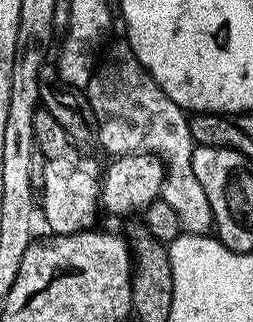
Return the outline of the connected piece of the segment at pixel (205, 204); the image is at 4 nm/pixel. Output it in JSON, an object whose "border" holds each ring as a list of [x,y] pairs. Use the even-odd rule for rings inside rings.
{"border":[[[122,48],[115,54],[115,59],[112,62],[104,61],[102,65],[96,69],[91,76],[91,82],[85,88],[85,93],[89,104],[93,108],[93,116],[97,116],[97,124],[95,125],[97,131],[97,142],[100,142],[105,149],[108,150],[108,155],[118,156],[120,154],[149,154],[160,159],[165,167],[165,177],[163,180],[163,192],[161,197],[165,200],[165,204],[169,204],[173,208],[173,212],[177,212],[177,220],[181,220],[184,231],[188,234],[211,234],[215,217],[213,216],[213,208],[209,208],[209,196],[205,196],[205,188],[201,188],[201,180],[197,180],[197,176],[193,176],[193,152],[195,151],[195,143],[191,141],[191,133],[189,132],[189,118],[183,109],[177,104],[173,104],[173,100],[169,100],[169,96],[165,96],[165,92],[153,80],[153,76],[148,72],[143,65],[137,61],[132,55],[130,49]]]}

